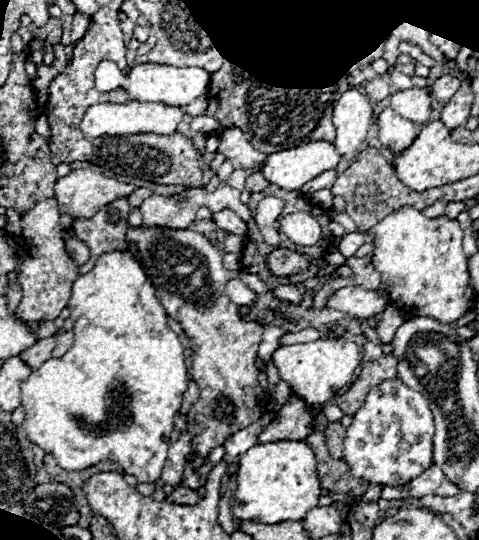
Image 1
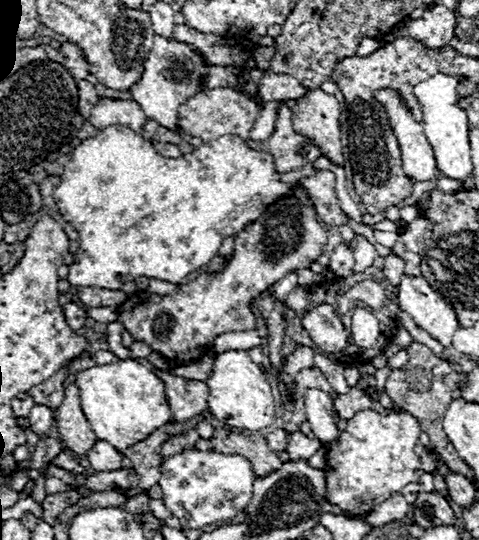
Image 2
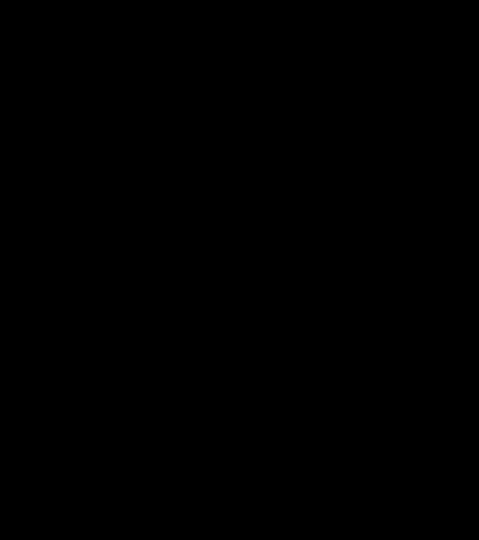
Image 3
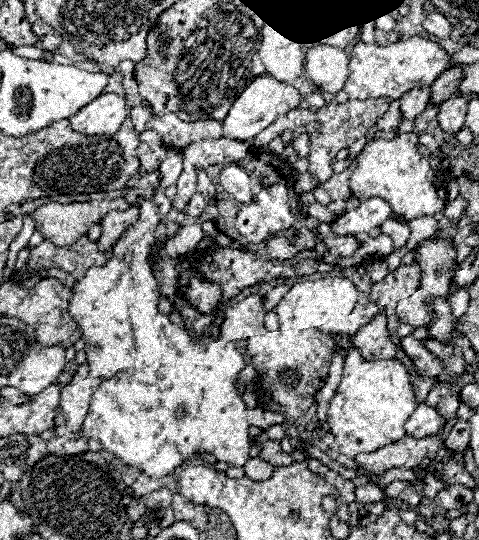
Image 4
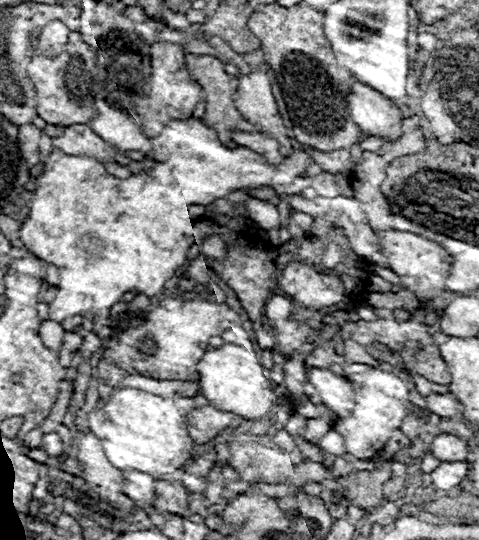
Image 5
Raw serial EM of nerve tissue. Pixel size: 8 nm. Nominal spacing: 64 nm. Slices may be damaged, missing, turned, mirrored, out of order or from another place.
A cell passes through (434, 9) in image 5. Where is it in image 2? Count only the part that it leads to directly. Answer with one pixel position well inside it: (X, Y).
(377, 160)

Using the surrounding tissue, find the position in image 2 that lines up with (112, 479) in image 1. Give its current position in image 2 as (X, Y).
(61, 242)

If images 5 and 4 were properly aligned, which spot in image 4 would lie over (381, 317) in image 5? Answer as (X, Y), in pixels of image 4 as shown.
(310, 149)

